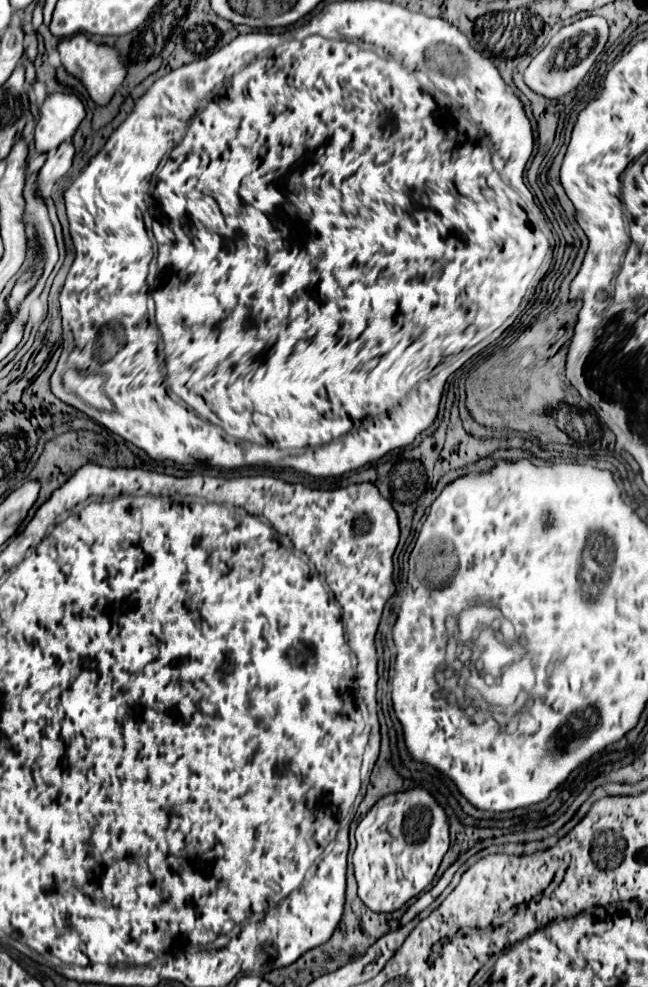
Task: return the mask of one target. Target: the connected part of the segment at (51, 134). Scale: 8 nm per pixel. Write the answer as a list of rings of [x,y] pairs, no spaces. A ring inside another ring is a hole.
[[[60,91],[46,95],[36,121],[36,151],[48,153],[56,145],[72,139],[84,115],[84,105],[78,95]]]

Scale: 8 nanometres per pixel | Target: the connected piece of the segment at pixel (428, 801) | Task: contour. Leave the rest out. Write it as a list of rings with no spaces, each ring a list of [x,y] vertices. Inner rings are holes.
[[[424,787],[380,797],[356,829],[354,869],[358,897],[378,913],[392,913],[422,893],[434,879],[444,853],[450,847],[450,823],[446,811]]]

